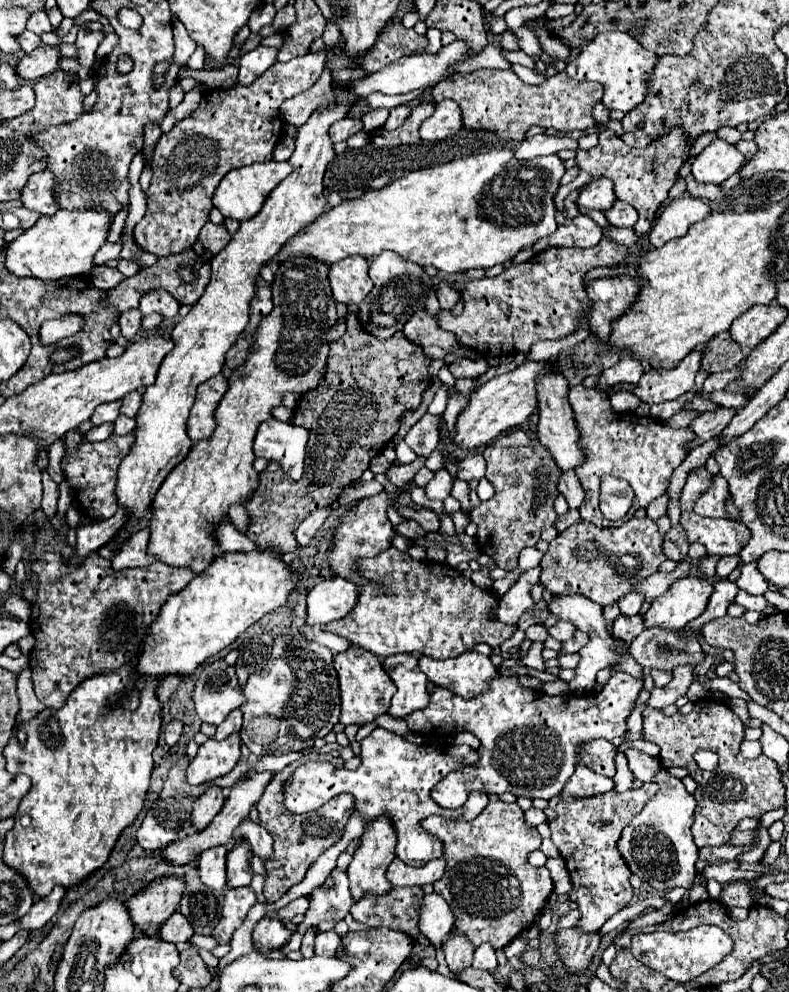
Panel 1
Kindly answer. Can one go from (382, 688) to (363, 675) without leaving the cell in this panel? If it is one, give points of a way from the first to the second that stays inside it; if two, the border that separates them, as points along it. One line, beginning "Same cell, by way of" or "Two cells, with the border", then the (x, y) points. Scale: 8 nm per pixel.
Same cell, by way of (373, 681)

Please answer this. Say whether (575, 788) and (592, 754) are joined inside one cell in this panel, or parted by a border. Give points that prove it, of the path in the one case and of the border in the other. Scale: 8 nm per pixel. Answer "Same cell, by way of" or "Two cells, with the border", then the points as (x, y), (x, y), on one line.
Two cells, with the border (580, 755), (582, 763), (585, 766), (588, 766), (595, 774), (606, 776), (613, 779)

